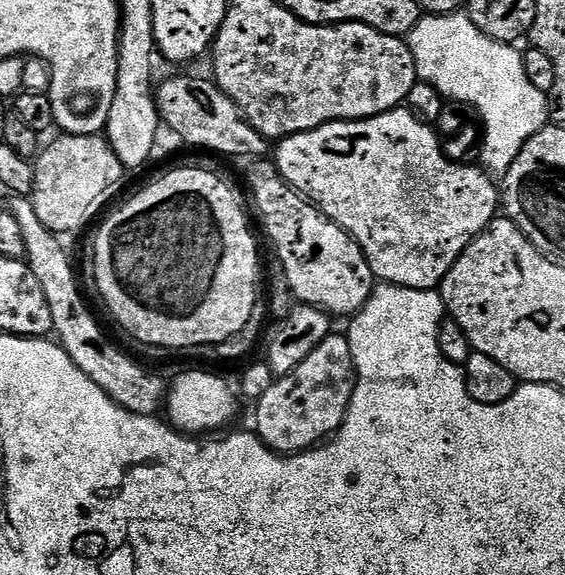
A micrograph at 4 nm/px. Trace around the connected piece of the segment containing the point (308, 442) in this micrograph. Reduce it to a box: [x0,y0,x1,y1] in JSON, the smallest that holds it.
[254,332,355,454]

